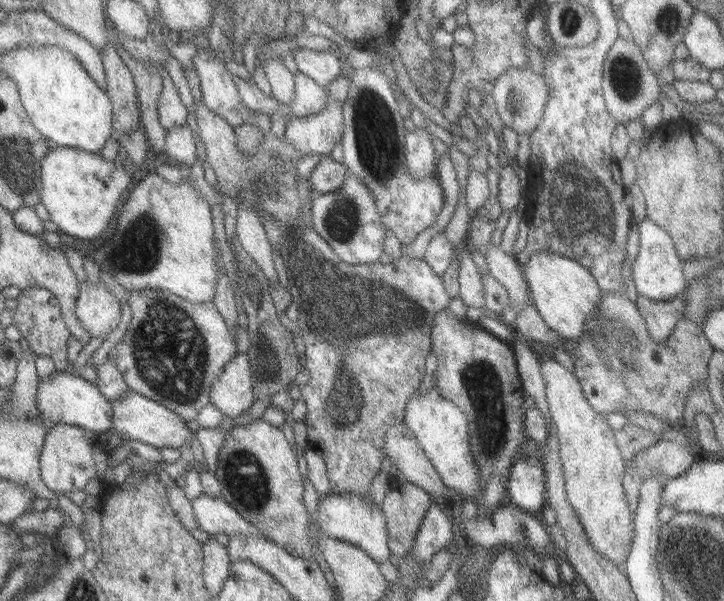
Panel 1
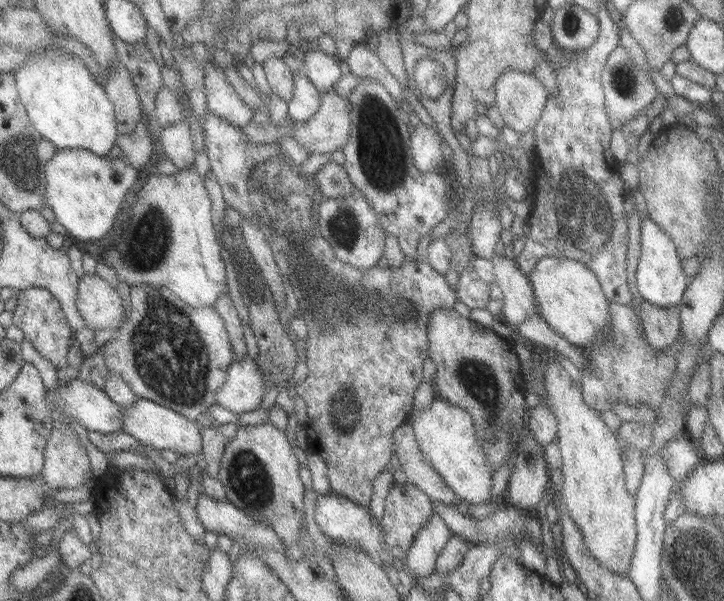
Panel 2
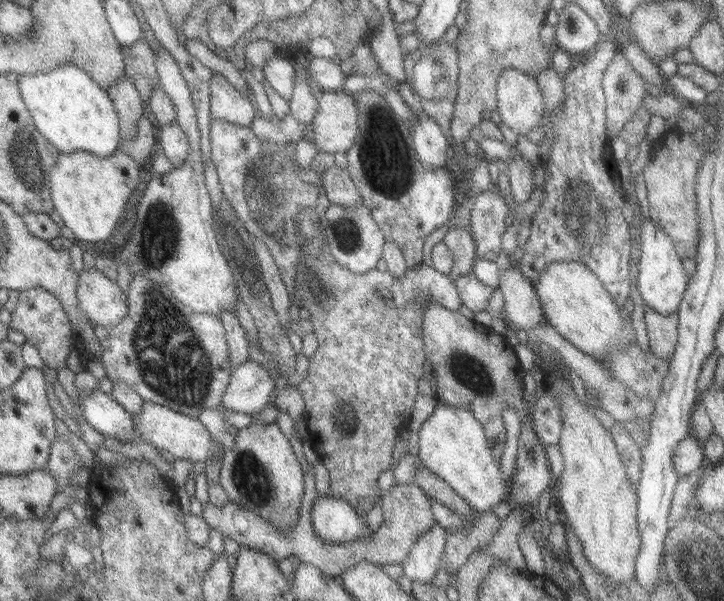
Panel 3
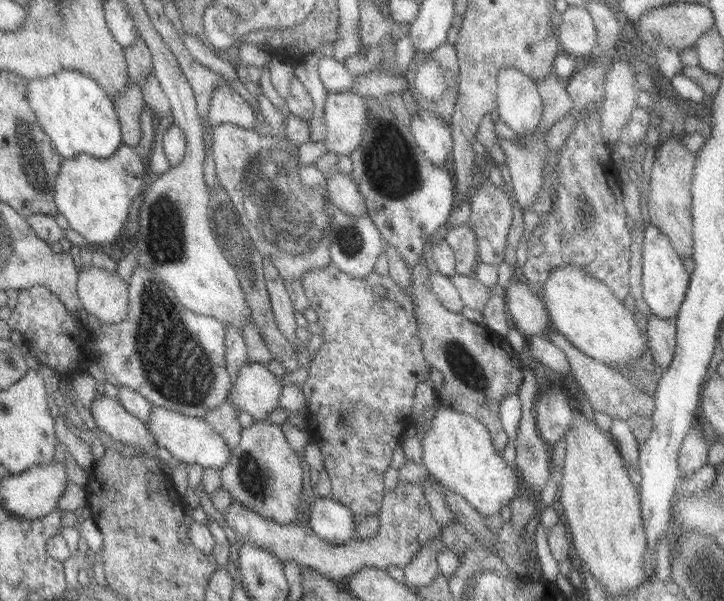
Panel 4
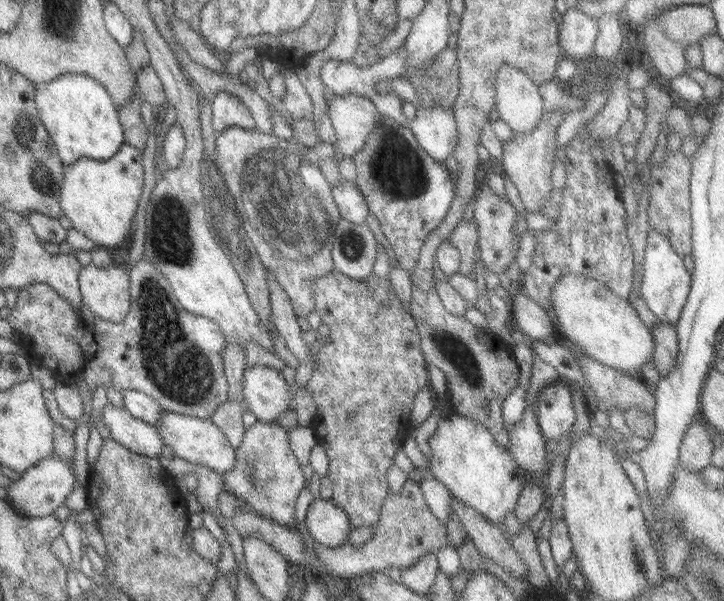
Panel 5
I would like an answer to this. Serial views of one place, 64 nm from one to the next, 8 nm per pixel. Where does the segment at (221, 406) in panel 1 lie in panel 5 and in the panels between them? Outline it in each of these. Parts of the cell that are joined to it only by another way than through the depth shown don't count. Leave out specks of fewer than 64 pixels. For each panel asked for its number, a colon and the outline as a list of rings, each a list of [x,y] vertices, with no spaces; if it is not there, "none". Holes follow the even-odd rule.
2: [[[245,356],[241,362],[231,364],[225,372],[225,382],[219,392],[215,392],[215,404],[239,416],[259,410],[265,394],[261,370],[249,356]]]
3: [[[247,360],[229,372],[227,388],[221,396],[221,408],[253,418],[267,408],[271,392],[275,392],[275,378],[263,366]]]
4: [[[245,364],[233,388],[229,388],[225,402],[233,404],[239,412],[249,414],[255,422],[267,422],[267,416],[275,412],[281,394],[279,370],[263,364]]]
5: [[[265,366],[245,368],[241,390],[245,410],[261,424],[275,424],[279,416],[295,406],[283,376]]]

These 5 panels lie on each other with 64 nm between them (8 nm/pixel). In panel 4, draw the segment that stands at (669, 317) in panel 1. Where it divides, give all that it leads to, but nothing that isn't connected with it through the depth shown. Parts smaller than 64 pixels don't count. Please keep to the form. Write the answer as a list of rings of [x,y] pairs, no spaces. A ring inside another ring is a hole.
[[[651,314],[647,320],[645,336],[647,336],[647,346],[651,352],[653,364],[661,372],[665,372],[673,360],[673,354],[675,354],[675,342],[677,342],[675,320],[673,318],[661,320]]]

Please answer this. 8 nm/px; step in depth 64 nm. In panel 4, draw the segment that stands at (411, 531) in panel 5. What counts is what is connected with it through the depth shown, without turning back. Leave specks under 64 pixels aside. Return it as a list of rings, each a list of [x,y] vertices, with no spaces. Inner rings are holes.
[[[399,482],[393,490],[385,492],[381,500],[381,510],[377,514],[377,534],[365,540],[349,540],[345,544],[333,546],[323,540],[319,540],[313,530],[307,524],[309,504],[301,504],[303,508],[303,526],[297,522],[281,526],[277,522],[271,522],[239,502],[233,500],[233,504],[227,508],[227,512],[221,512],[225,516],[225,522],[235,532],[239,544],[257,544],[265,550],[269,550],[275,558],[281,562],[295,562],[299,568],[311,568],[333,582],[345,582],[347,576],[355,576],[363,568],[375,568],[375,570],[387,570],[389,566],[405,568],[411,558],[431,540],[441,538],[441,526],[435,522],[433,514],[427,508],[423,488],[413,482]]]

